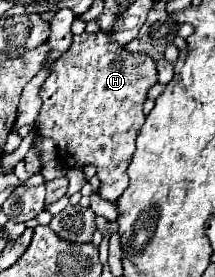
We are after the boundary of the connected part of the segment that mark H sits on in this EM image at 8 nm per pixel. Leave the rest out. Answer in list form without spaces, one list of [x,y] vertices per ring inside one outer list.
[[[83,31],[81,35],[73,35],[71,47],[51,65],[49,77],[39,89],[39,97],[43,105],[35,119],[35,129],[37,133],[55,141],[57,157],[65,167],[83,169],[95,165],[97,177],[101,181],[97,193],[101,195],[101,199],[115,203],[129,185],[127,165],[135,151],[137,131],[145,123],[143,103],[147,99],[147,91],[155,83],[157,83],[157,71],[155,71],[155,61],[151,57],[143,53],[129,53],[123,47],[111,43],[111,33]]]

